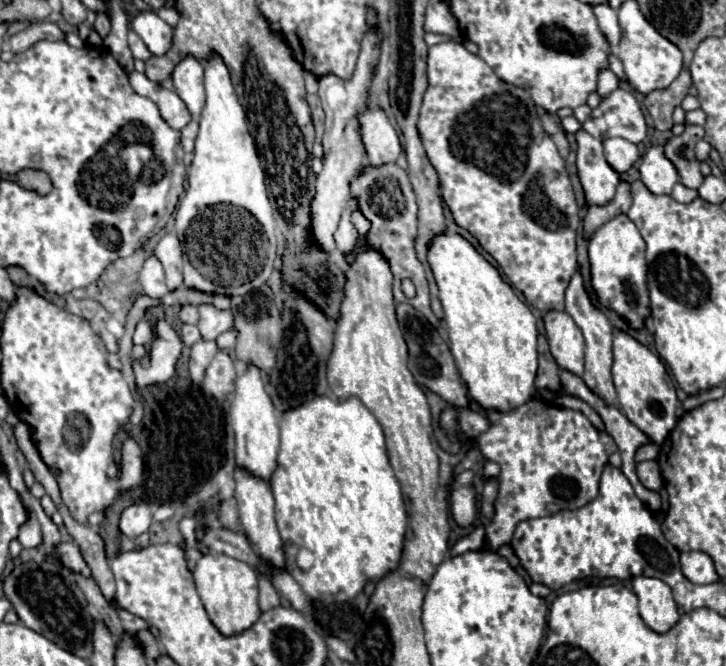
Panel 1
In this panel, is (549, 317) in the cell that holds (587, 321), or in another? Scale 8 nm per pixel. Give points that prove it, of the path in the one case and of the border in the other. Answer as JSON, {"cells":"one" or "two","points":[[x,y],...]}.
{"cells":"two","points":[[565,311],[572,316],[574,322],[576,322],[584,335],[585,372],[582,377]]}

